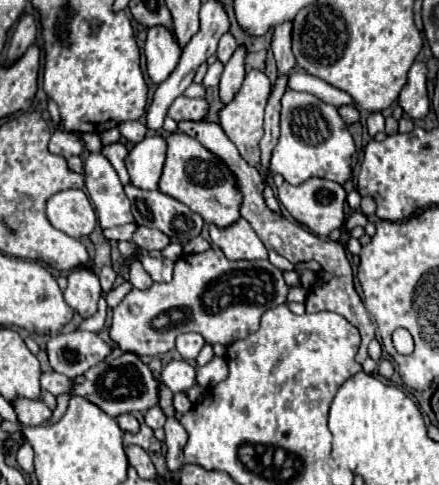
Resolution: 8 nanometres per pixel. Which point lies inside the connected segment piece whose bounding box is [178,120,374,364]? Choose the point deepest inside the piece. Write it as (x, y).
(334, 290)

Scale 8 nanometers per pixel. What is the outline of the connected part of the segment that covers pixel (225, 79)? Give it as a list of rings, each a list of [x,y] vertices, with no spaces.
[[[238,46],[238,50],[234,52],[234,56],[230,58],[230,62],[224,66],[224,74],[220,78],[220,102],[228,104],[236,94],[238,88],[242,86],[244,80],[244,60],[246,60],[246,50],[242,46]]]

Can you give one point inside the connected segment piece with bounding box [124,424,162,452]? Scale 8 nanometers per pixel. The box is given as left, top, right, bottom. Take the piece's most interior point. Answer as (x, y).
(145, 438)

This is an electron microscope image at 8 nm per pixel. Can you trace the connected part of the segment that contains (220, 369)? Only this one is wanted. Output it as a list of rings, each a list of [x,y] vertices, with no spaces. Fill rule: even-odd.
[[[212,358],[206,366],[196,368],[196,382],[204,388],[212,388],[228,376],[228,364],[224,358]]]

